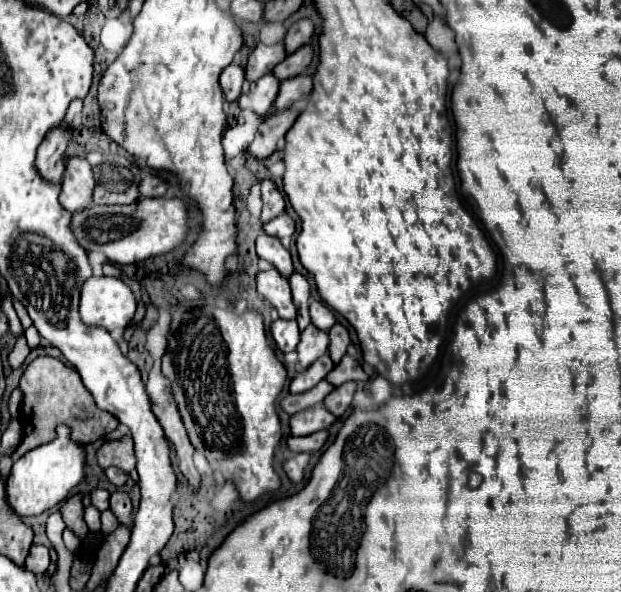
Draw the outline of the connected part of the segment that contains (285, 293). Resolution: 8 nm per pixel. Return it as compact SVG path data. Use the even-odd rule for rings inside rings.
M270 268L266 272L258 272L256 276L258 294L264 296L276 310L278 316L284 320L296 320L296 306L292 302L290 284L276 268Z

